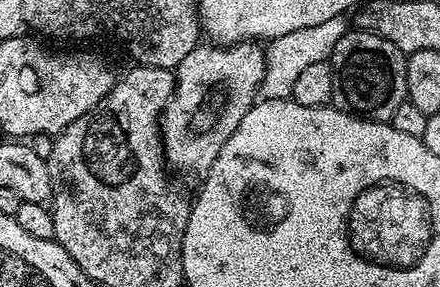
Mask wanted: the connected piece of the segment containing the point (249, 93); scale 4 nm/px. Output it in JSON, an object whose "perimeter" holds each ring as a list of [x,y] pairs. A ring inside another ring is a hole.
{"perimeter":[[[257,42],[231,44],[228,46],[199,46],[179,62],[175,70],[173,93],[161,113],[161,143],[165,145],[168,165],[186,172],[189,176],[200,177],[208,172],[215,162],[219,150],[235,134],[235,126],[243,122],[243,114],[251,110],[259,96],[259,87],[265,68],[265,53]]]}

